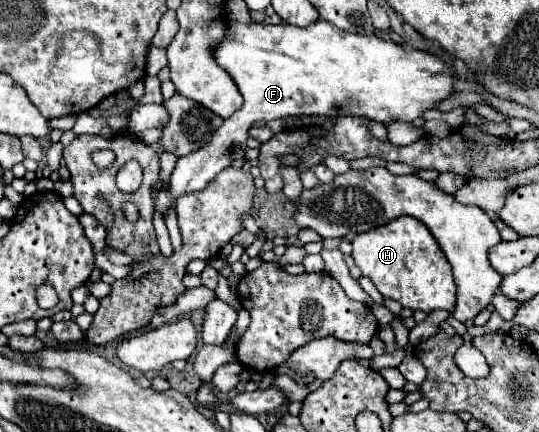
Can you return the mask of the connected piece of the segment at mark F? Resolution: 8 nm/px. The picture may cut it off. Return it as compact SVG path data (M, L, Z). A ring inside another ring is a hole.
M229 20L225 28L223 40L213 48L213 56L217 64L227 70L227 74L233 78L237 84L239 92L243 94L245 102L243 106L223 122L223 126L213 134L213 138L199 148L197 152L189 156L181 156L173 168L171 174L171 186L169 190L161 190L157 198L159 210L165 214L167 208L177 200L177 196L189 194L189 192L199 192L203 190L221 170L231 166L233 160L245 156L247 148L247 130L255 122L269 122L275 118L289 118L289 116L365 116L375 122L413 122L419 118L425 110L435 108L435 102L447 98L453 94L453 82L457 80L449 66L439 60L433 54L413 50L413 48L403 48L389 38L379 38L375 34L363 36L363 34L351 34L343 32L341 28L317 20L305 28L289 26L289 24L241 24L237 20Z

